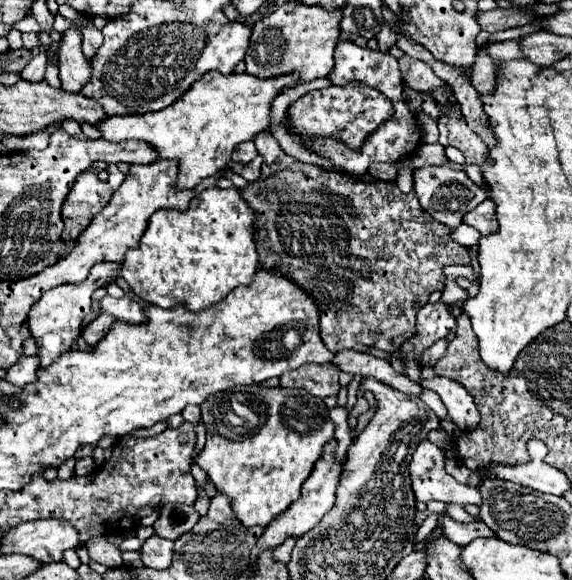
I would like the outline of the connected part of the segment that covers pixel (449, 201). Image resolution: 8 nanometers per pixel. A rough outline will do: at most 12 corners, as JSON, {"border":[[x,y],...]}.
{"border":[[463,171],[413,173],[421,207],[455,229],[485,201]]}

